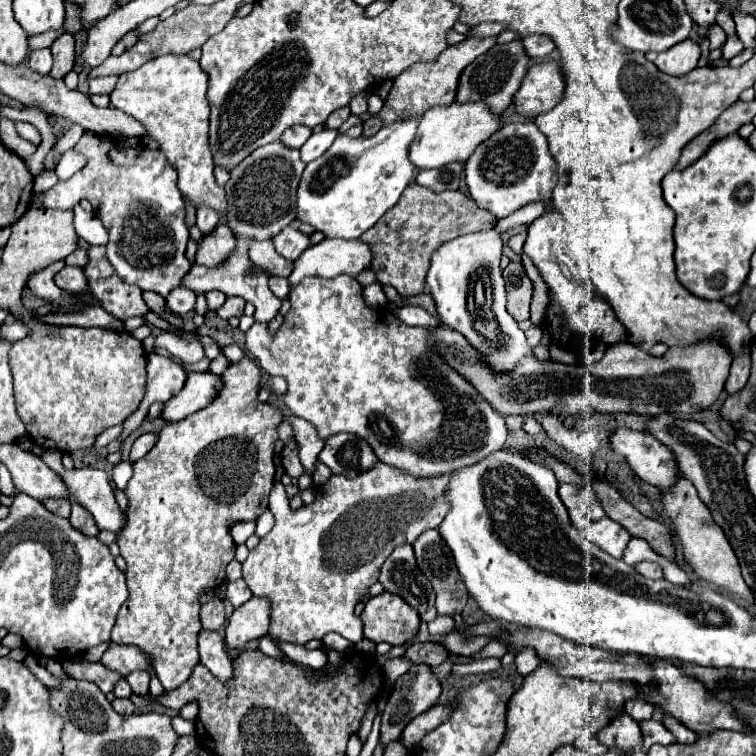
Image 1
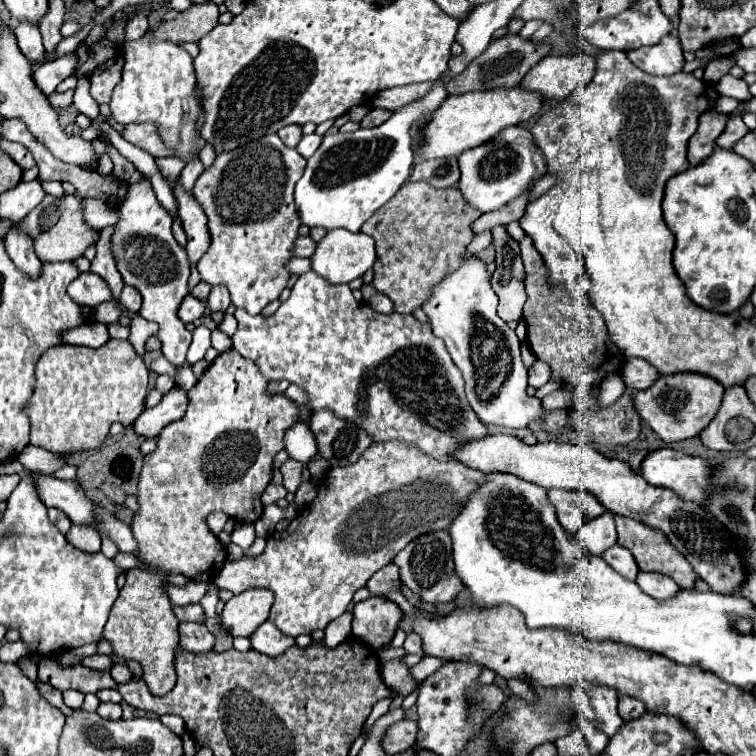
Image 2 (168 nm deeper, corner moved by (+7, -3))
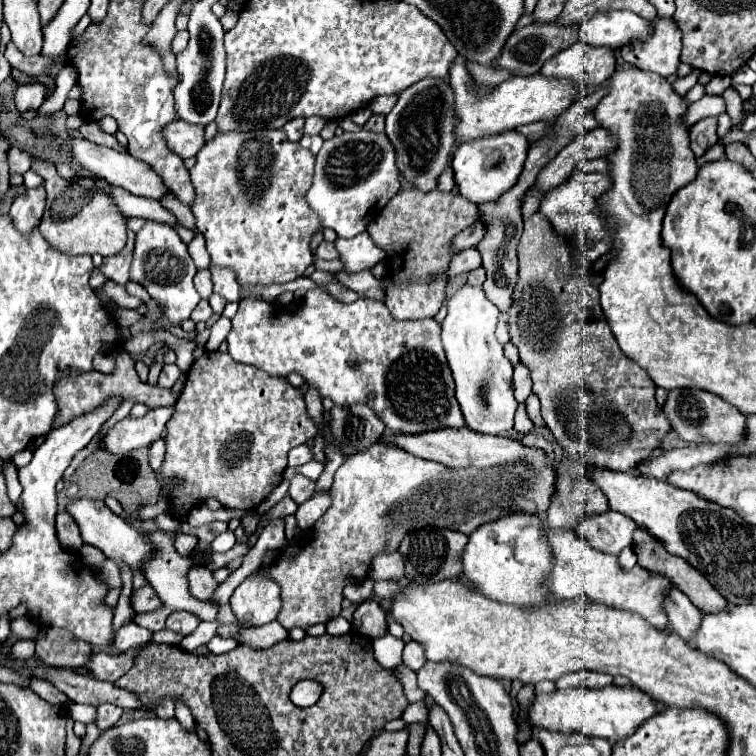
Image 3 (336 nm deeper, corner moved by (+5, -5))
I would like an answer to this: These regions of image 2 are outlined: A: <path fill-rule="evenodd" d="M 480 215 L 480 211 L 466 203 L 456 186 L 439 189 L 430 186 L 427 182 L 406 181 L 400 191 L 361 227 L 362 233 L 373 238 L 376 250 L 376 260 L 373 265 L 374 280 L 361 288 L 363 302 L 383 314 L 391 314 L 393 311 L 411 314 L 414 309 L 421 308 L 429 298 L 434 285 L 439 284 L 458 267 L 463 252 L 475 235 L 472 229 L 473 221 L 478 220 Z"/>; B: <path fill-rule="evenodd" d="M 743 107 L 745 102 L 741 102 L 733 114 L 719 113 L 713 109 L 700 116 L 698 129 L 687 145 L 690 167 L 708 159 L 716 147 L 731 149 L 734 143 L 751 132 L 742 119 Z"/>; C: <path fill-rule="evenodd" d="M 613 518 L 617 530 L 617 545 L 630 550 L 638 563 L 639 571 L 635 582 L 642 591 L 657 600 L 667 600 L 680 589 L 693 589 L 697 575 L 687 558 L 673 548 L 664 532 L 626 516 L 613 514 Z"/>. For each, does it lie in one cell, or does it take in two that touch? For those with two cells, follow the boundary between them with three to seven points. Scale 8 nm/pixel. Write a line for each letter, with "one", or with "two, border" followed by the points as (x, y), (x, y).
A: two, border (372, 283), (376, 289), (381, 291), (392, 302), (394, 310)
B: two, border (732, 114), (724, 130), (715, 139), (717, 146)
C: two, border (639, 571), (658, 571), (668, 575), (681, 588)

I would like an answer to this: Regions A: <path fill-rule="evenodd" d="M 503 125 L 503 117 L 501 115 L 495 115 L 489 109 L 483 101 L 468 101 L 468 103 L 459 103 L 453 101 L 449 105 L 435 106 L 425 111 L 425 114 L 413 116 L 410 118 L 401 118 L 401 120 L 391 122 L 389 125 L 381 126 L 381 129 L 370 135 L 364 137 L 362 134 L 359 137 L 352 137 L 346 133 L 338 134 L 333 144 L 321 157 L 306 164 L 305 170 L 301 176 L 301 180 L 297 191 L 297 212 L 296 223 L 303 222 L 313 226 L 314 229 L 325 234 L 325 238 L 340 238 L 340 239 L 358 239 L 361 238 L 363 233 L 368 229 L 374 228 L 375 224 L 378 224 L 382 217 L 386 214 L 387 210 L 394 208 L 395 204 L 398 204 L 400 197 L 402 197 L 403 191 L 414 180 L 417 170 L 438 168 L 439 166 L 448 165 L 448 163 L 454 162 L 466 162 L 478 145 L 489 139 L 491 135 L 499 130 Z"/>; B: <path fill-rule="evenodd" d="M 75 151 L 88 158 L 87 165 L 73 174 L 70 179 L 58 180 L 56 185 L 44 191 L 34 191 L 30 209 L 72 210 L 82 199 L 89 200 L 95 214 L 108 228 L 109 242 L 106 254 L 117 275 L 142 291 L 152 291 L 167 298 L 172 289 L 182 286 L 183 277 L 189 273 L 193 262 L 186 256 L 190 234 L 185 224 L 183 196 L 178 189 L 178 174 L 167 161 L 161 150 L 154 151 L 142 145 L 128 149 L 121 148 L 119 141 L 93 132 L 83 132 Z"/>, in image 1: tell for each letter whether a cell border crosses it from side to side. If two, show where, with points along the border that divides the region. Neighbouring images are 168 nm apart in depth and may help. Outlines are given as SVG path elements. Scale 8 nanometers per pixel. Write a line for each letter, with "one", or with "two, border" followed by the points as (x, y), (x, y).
A: two, border (421, 115), (418, 120), (416, 133), (409, 147), (410, 160), (417, 169)
B: one

